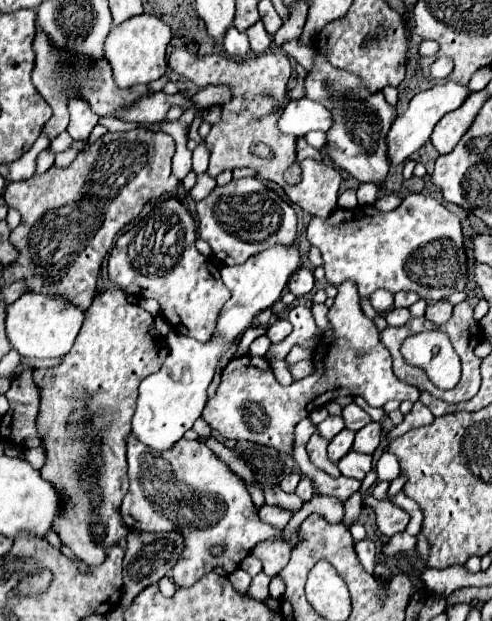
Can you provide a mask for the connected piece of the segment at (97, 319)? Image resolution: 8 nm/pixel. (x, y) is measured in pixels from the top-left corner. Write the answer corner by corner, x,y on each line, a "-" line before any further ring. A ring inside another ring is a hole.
110,287
94,295
90,307
84,311
84,323
76,343
62,357
62,363
58,367
36,369
32,373
34,383
40,389
38,437
46,451
46,463
40,469
40,475
62,495
62,509
52,527
62,543
66,543
86,565
102,563
106,549
128,533
120,515
120,503
128,491
126,437
132,431
130,423
138,399
138,385
144,377
162,367
166,355
168,343
154,329
154,317
140,305
128,303
122,289

